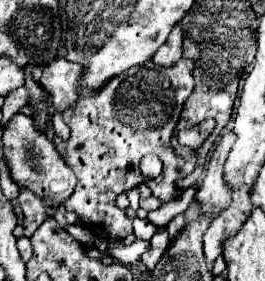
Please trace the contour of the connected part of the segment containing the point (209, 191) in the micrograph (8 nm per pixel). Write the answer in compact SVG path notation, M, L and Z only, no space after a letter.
M228 130L220 138L220 142L218 142L218 146L216 146L216 150L208 162L206 178L202 180L202 184L196 192L196 200L200 202L200 214L216 216L220 210L230 206L232 188L224 180L224 162L228 158L234 142L236 142L236 134L232 130Z

